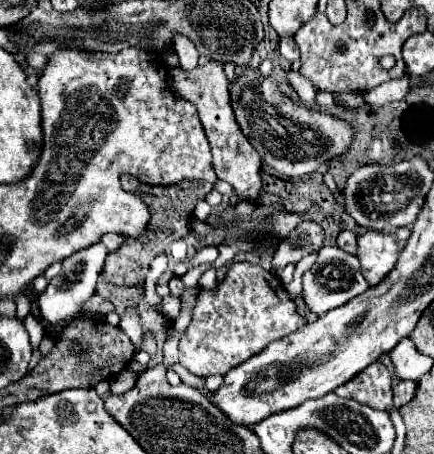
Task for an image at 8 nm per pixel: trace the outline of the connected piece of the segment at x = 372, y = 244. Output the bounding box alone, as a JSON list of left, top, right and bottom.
[355,231,401,285]

